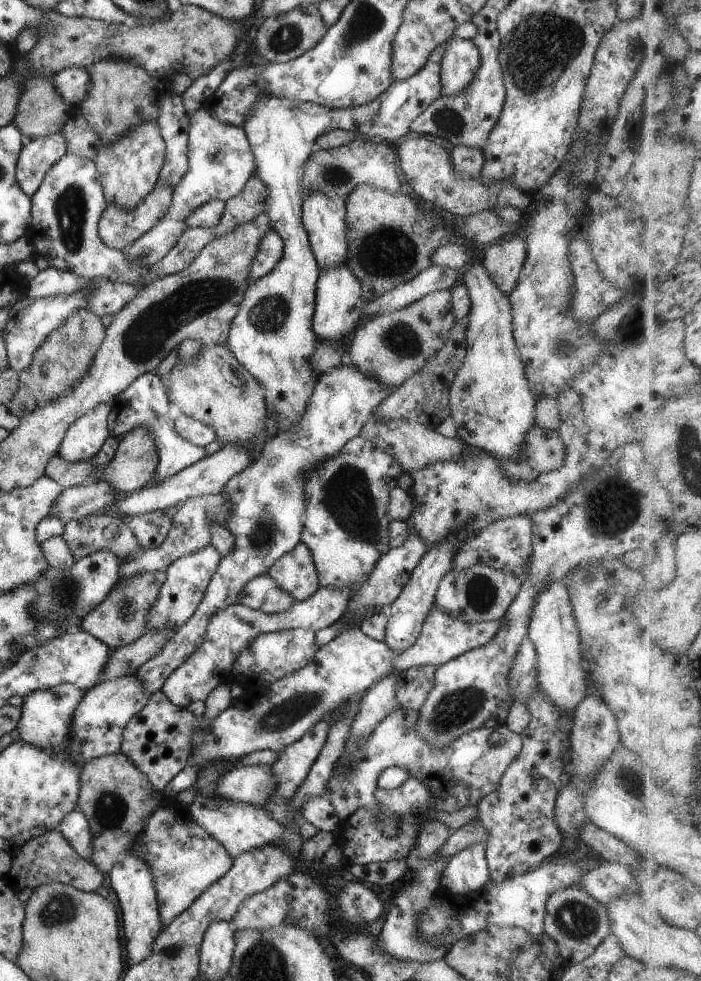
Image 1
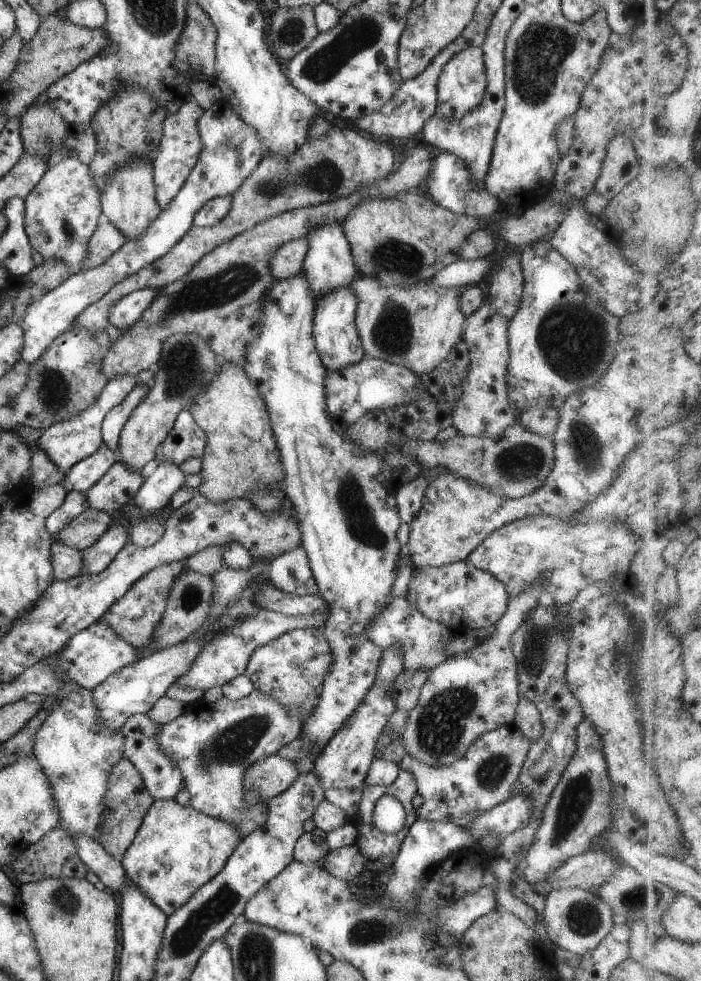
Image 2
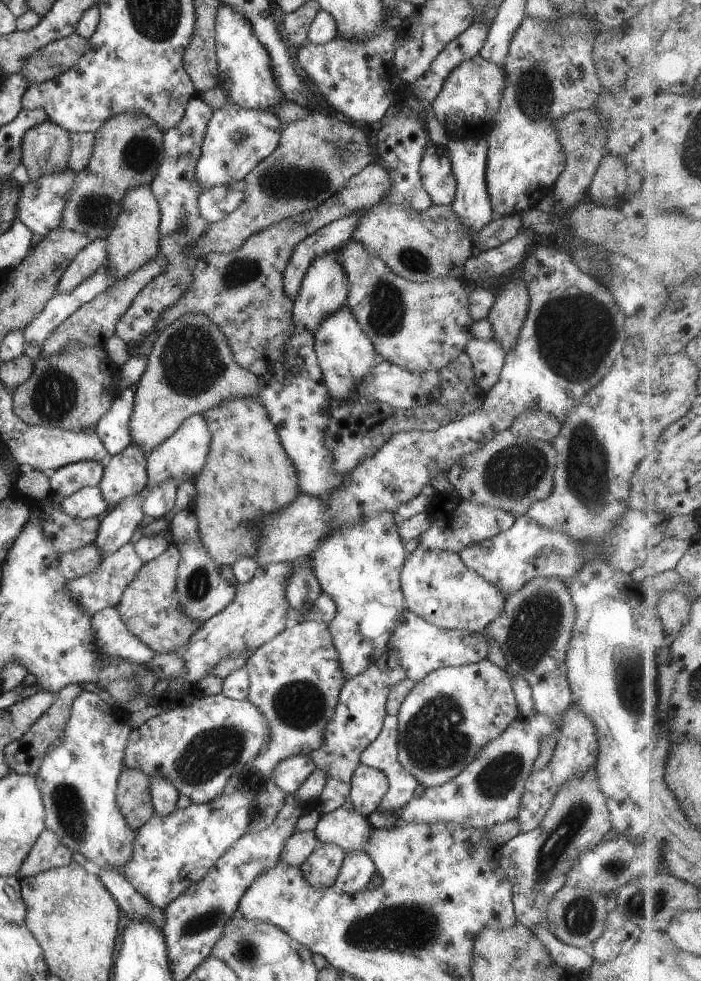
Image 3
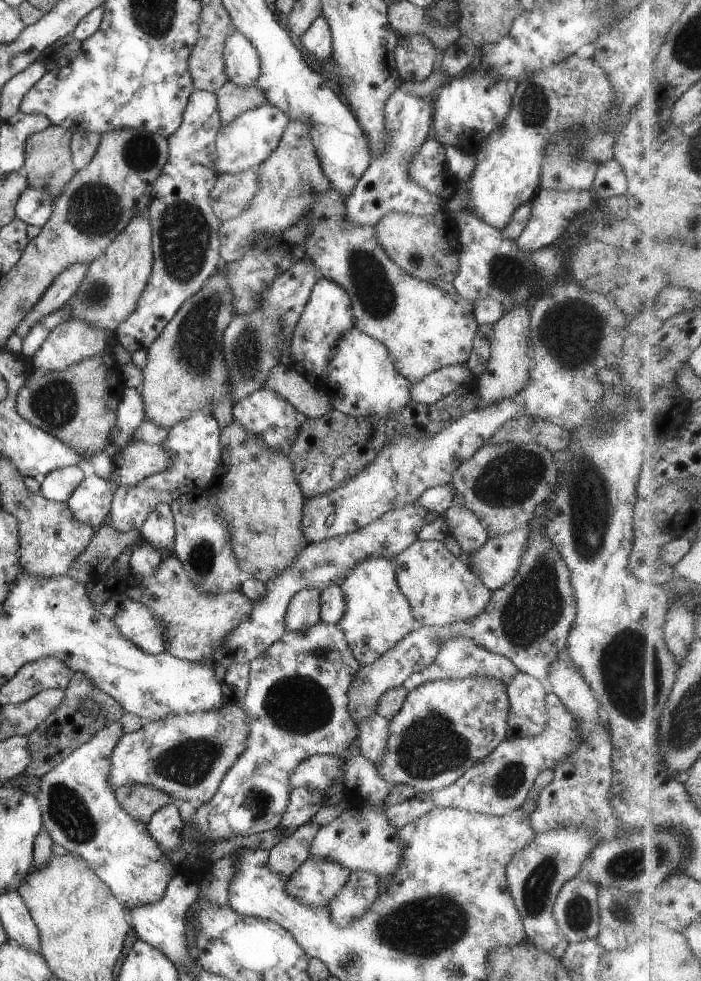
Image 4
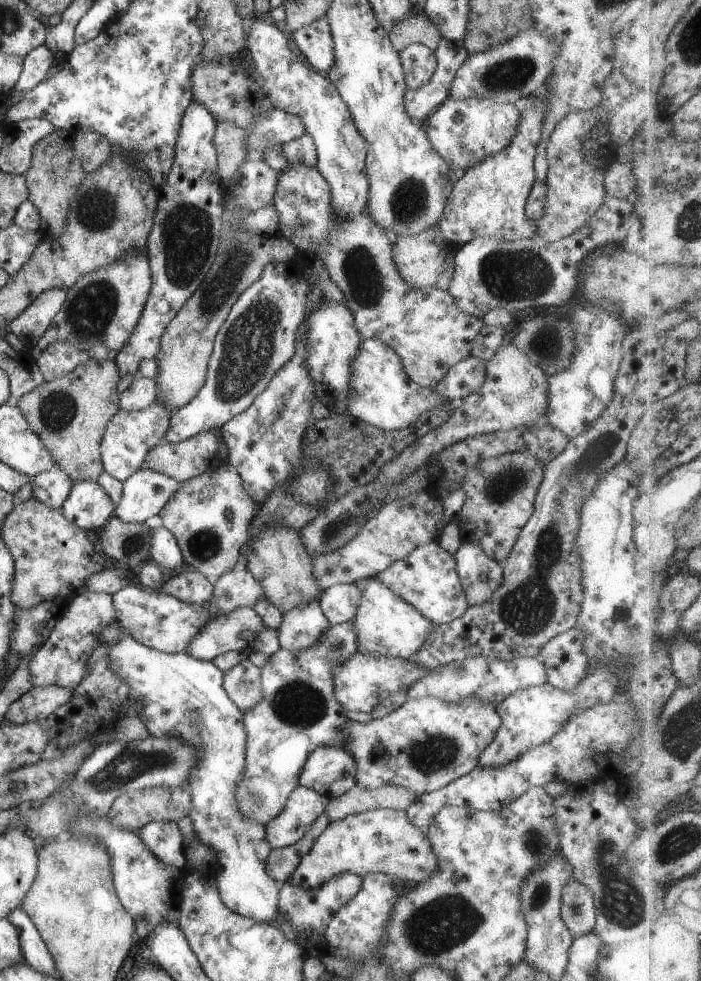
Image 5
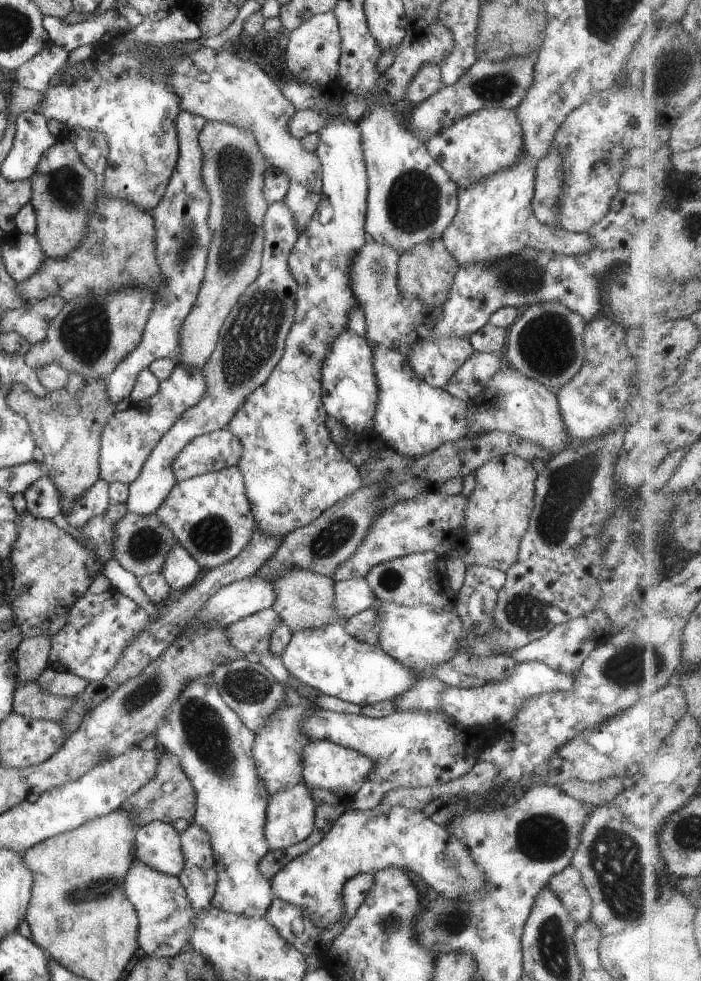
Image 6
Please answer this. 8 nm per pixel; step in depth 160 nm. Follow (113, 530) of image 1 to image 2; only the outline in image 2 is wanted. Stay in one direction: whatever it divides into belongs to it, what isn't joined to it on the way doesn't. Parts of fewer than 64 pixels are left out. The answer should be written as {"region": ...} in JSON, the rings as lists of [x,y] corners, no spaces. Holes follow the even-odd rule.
{"region":[[[87,509],[59,528],[52,540],[82,551],[93,544],[111,523],[110,513]]]}

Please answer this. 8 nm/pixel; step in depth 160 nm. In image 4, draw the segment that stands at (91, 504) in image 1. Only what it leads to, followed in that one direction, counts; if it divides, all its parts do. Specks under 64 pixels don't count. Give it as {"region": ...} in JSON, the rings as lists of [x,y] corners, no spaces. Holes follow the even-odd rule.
{"region":[[[133,441],[127,443],[117,454],[110,457],[113,486],[131,486],[143,477],[158,473],[172,466],[170,452],[159,444]]]}

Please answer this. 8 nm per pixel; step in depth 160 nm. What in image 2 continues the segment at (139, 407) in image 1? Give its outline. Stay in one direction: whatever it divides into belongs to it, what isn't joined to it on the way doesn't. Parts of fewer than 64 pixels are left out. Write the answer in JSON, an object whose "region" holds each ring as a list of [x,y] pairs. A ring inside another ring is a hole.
{"region":[[[151,380],[146,384],[135,383],[135,386],[127,393],[127,396],[105,413],[100,424],[100,431],[102,442],[108,449],[116,452],[123,423],[128,419],[130,412],[139,404],[139,401],[152,384]],[[161,460],[154,472],[147,476],[144,483],[137,489],[132,499],[135,506],[140,508],[143,516],[151,516],[153,512],[161,510],[169,502],[170,496],[184,484],[185,475],[177,465],[173,462],[166,463]]]}

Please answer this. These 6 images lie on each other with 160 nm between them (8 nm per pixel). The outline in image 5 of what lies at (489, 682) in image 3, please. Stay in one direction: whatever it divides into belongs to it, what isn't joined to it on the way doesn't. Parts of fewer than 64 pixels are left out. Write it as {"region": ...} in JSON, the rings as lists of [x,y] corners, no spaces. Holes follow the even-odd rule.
{"region":[[[428,696],[408,698],[399,708],[378,719],[364,723],[349,720],[340,731],[344,737],[344,748],[355,761],[356,784],[359,788],[373,790],[383,785],[397,785],[420,795],[441,788],[475,768],[479,753],[493,740],[499,725],[495,705],[483,703],[474,697],[448,703]]]}

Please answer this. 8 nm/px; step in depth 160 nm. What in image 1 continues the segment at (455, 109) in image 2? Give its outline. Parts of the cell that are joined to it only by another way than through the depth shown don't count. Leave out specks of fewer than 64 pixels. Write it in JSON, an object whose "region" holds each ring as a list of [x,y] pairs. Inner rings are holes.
{"region":[[[451,36],[443,42],[440,61],[439,83],[441,94],[451,96],[461,92],[473,78],[479,66],[479,52],[470,40]]]}

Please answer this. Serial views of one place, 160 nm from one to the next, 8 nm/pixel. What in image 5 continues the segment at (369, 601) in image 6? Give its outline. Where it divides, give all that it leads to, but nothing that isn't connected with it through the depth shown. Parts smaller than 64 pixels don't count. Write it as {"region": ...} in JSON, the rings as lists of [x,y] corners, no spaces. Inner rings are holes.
{"region":[[[335,583],[321,590],[318,605],[331,625],[353,619],[361,596],[357,583]]]}

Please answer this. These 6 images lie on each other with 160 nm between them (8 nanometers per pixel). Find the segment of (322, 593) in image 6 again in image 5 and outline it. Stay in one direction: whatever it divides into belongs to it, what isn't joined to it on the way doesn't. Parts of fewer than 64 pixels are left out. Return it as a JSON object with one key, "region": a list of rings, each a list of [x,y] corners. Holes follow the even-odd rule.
{"region":[[[270,523],[255,537],[249,535],[241,553],[246,556],[245,564],[241,566],[261,585],[263,598],[281,614],[309,601],[318,602],[321,588],[312,575],[312,558],[301,542],[298,530]]]}

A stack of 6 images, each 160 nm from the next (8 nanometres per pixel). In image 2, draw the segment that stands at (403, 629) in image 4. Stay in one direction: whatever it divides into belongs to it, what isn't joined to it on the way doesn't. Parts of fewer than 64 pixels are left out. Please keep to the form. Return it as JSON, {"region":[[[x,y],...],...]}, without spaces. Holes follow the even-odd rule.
{"region":[[[303,274],[280,281],[274,280],[260,308],[259,332],[246,344],[246,362],[241,367],[264,400],[283,467],[285,498],[290,500],[298,518],[299,546],[305,551],[318,588],[317,594],[327,603],[329,612],[322,627],[332,661],[329,672],[322,682],[318,703],[302,724],[298,736],[306,748],[306,756],[295,762],[300,774],[312,770],[314,760],[324,744],[351,716],[373,684],[382,648],[369,641],[366,628],[388,604],[397,562],[402,554],[396,539],[400,518],[393,491],[397,486],[382,483],[382,477],[378,476],[382,456],[369,451],[355,453],[350,441],[331,428],[325,412],[326,368],[316,351],[312,337],[314,304],[315,298]]]}

